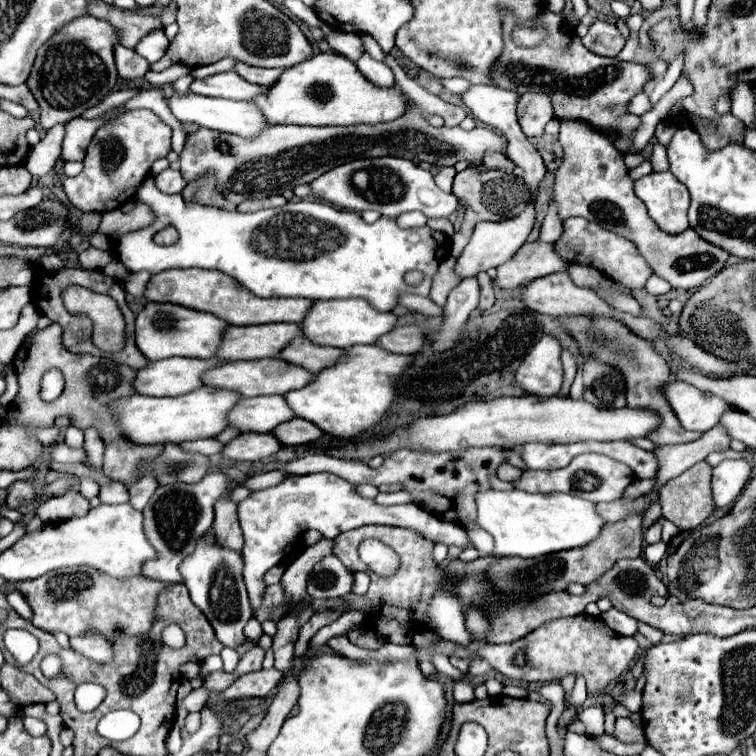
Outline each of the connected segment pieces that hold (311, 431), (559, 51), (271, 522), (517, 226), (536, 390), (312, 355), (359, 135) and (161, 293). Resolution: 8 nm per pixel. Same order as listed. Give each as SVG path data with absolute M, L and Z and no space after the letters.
M293 418L291 422L279 424L273 434L287 446L299 446L299 444L311 444L317 442L319 438L323 438L323 430L307 420L301 418Z
M545 10L541 14L541 24L547 28L547 40L543 40L543 44L535 46L535 48L519 48L515 46L515 42L511 40L511 36L505 38L505 50L501 54L501 58L497 60L497 64L493 66L493 78L497 82L499 88L505 90L517 90L519 94L525 92L543 92L551 98L553 108L555 108L555 118L577 118L577 120L585 120L591 126L599 128L603 134L613 134L619 132L617 120L619 116L627 114L627 104L631 102L631 98L639 92L643 92L645 84L653 78L651 76L651 68L645 64L635 64L635 62L621 62L619 58L605 58L605 56L595 56L593 52L589 52L581 40L573 34L565 34L563 30L563 16Z
M319 472L319 474L307 474L307 476L291 476L285 482L281 482L275 488L253 492L247 500L239 502L239 522L245 536L243 544L243 558L245 558L245 584L253 608L253 618L245 626L245 636L249 640L259 640L263 634L261 624L255 620L255 612L263 600L263 592L267 584L263 582L263 576L269 568L277 566L295 544L299 544L301 534L307 530L319 530L325 538L333 540L337 534L345 530L353 530L365 524L385 524L385 526L399 526L409 528L413 532L421 532L423 538L431 540L433 544L445 544L445 546L457 546L457 548L473 548L467 532L463 526L449 524L443 520L437 520L437 516L425 512L417 504L401 504L401 506L379 506L375 500L361 498L355 492L355 486L335 474Z
M535 194L531 196L531 200L527 202L525 212L521 212L519 216L511 218L511 220L503 220L503 222L479 222L475 226L475 232L471 236L471 242L465 246L461 258L457 260L455 272L463 278L475 276L479 272L485 272L489 268L497 268L499 264L511 260L511 256L515 256L519 252L519 248L525 244L527 236L531 234L533 226L535 226Z
M545 334L521 362L515 380L527 394L539 398L557 396L563 384L559 340L555 336Z
M305 336L295 338L281 354L283 360L287 360L291 364L299 364L299 366L311 370L313 374L321 372L327 366L337 364L337 360L343 356L345 356L345 350L311 344L311 340L307 340Z
M411 106L401 118L387 122L387 124L357 124L357 126L323 126L323 128L315 128L315 126L273 126L267 128L259 138L255 140L245 140L241 136L235 134L225 134L225 132L217 132L217 130L207 130L201 128L193 134L187 134L187 142L185 148L181 152L181 176L187 182L193 182L201 176L205 176L207 172L215 174L215 182L217 182L217 190L223 192L223 196L233 202L233 204L241 204L245 200L259 200L259 198L267 198L273 194L283 194L285 190L293 190L299 184L309 184L311 180L319 178L321 174L329 172L331 168L339 166L339 164L347 164L351 160L361 160L361 158L379 158L379 156L399 156L399 158L407 158L413 160L417 156L417 160L421 162L429 162L429 164L441 164L441 166L453 166L459 160L469 162L469 166L481 168L483 166L483 156L485 152L503 152L507 146L507 140L489 130L487 126L479 124L477 128L473 128L471 132L461 130L459 126L455 128L433 128L423 116L421 110Z
M201 268L163 270L155 274L145 290L145 300L173 302L193 310L211 312L215 316L221 316L233 326L267 324L267 322L301 322L313 304L307 298L259 298L251 294L247 288L241 288L241 284L235 278L219 270L201 270Z

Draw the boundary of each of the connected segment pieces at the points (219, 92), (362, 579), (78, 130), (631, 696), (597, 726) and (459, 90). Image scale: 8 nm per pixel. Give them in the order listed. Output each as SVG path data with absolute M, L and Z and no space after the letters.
M223 72L223 74L203 78L203 80L195 80L189 90L193 94L203 94L203 96L219 96L219 98L231 98L231 100L253 100L253 96L259 96L267 88L247 82L235 72Z
M357 572L357 574L355 574L353 594L363 596L363 594L367 594L367 588L369 588L369 576L367 576L367 574L363 574L363 572Z
M111 110L105 118L73 118L65 124L65 140L63 140L63 154L65 160L83 160L87 146L91 144L95 132L107 124L109 120L117 118L121 110Z
M625 692L621 704L623 704L629 712L639 712L639 708L641 708L641 694L639 694L639 692Z
M591 706L583 708L577 718L585 724L587 736L601 736L603 734L603 724L601 724L601 706Z
M443 78L441 80L441 84L447 88L447 90L451 90L451 92L455 92L455 94L463 94L469 86L465 86L465 80L463 78Z

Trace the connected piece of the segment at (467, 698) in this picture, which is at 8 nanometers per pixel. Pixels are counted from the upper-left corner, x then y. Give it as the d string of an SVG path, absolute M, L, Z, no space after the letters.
M461 681L455 682L453 696L457 703L467 703L475 699L473 687Z

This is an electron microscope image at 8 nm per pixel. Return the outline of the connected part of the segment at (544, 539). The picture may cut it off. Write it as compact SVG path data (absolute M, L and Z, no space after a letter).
M523 490L511 492L479 492L477 522L495 538L497 556L521 556L535 558L551 552L571 550L587 546L599 536L607 524L595 510L595 504L573 494L529 494Z

